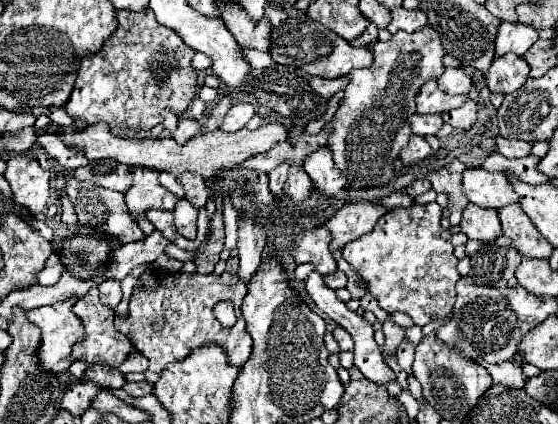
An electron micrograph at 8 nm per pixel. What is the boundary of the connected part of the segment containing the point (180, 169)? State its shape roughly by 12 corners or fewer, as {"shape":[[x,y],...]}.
{"shape":[[92,125],[62,141],[88,159],[204,179],[292,139],[292,125],[122,139]]}

